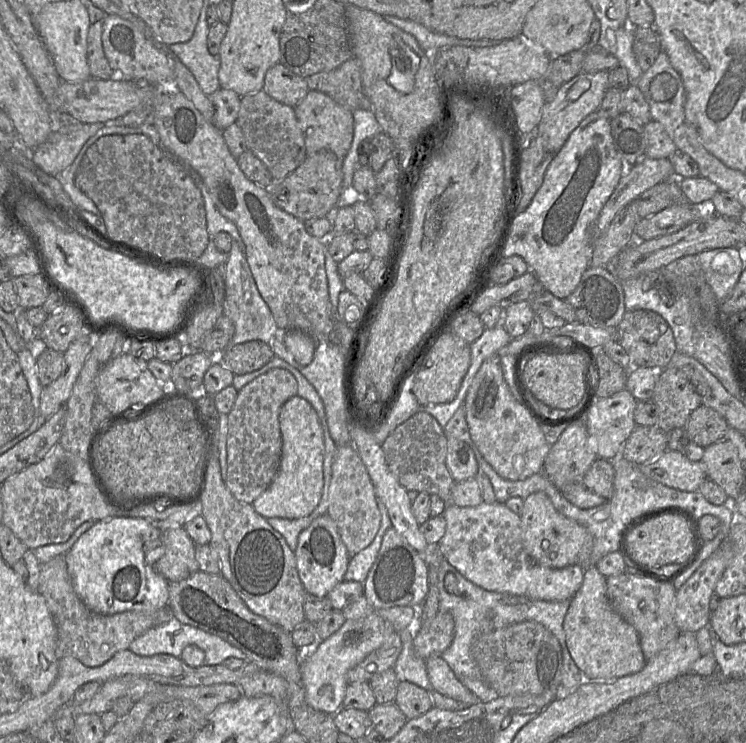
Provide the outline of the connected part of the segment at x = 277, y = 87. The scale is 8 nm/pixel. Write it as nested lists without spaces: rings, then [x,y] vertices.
[[[277,63],[266,72],[262,90],[278,102],[294,108],[310,89],[305,78]]]

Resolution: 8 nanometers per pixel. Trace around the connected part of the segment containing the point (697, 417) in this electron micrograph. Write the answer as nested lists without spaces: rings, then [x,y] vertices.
[[[701,404],[692,411],[684,428],[691,442],[706,448],[725,439],[729,425],[720,413]]]

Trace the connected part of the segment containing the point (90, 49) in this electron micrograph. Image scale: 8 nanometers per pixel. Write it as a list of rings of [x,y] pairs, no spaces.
[[[103,20],[92,23],[87,37],[87,62],[90,76],[94,79],[111,79],[115,71],[111,68],[102,44]]]

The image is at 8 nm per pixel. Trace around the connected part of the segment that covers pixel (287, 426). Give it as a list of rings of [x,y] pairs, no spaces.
[[[302,397],[288,399],[279,413],[281,460],[269,487],[252,503],[254,510],[267,518],[299,519],[318,506],[323,490],[324,437],[316,411]]]

